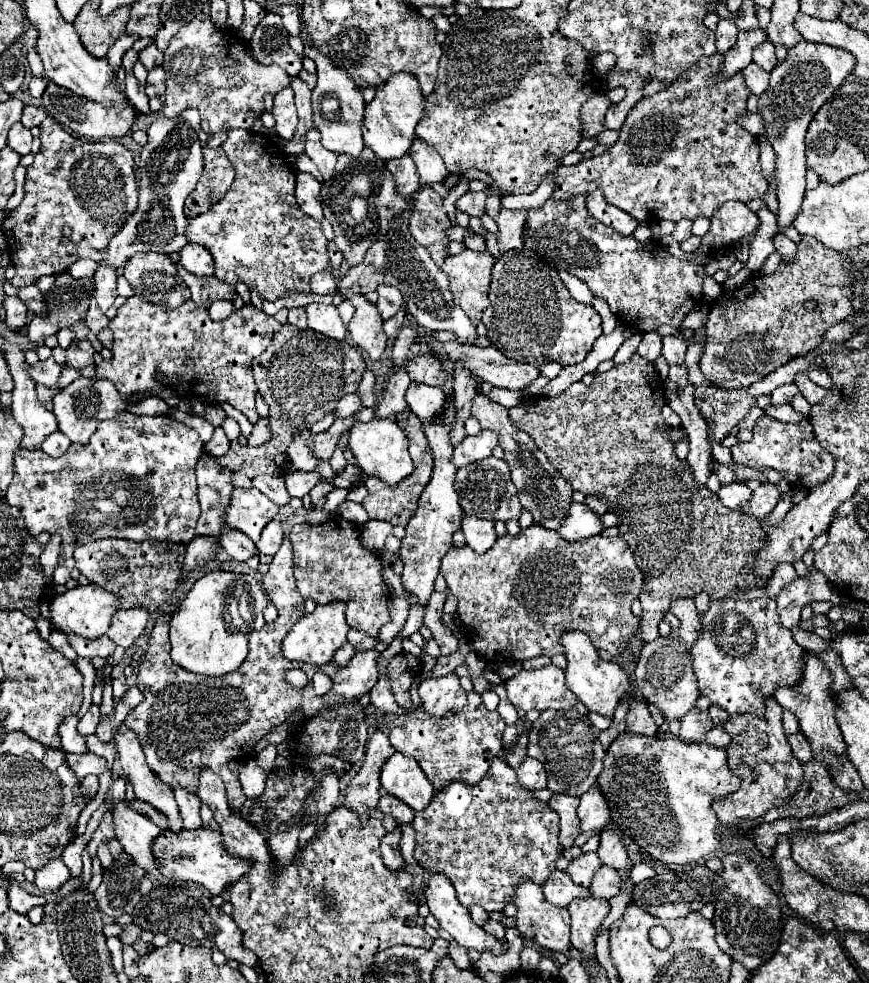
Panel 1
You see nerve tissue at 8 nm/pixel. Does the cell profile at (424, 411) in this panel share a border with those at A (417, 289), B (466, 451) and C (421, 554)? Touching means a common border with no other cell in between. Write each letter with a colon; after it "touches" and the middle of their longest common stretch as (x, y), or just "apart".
A: apart
B: apart
C: touches (439, 411)

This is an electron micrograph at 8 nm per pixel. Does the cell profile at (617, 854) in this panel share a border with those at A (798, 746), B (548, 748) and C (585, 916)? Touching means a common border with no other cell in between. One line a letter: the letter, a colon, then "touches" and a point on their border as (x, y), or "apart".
A: apart
B: apart
C: apart

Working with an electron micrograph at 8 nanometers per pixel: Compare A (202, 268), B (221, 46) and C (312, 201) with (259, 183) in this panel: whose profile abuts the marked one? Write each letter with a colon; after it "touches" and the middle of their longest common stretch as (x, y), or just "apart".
A: touches (210, 253)
B: touches (238, 127)
C: touches (298, 204)

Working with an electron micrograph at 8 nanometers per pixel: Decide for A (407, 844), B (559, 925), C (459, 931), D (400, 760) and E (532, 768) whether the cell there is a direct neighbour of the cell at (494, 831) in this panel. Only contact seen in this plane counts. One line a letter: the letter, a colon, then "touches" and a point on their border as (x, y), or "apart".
A: touches (415, 842)
B: touches (519, 881)
C: touches (450, 883)
D: touches (428, 804)
E: touches (520, 784)

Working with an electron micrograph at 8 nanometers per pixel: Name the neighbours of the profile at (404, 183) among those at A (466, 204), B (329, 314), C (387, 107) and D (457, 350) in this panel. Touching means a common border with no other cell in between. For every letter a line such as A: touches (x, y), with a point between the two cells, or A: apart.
A: apart
B: apart
C: touches (396, 158)
D: apart

